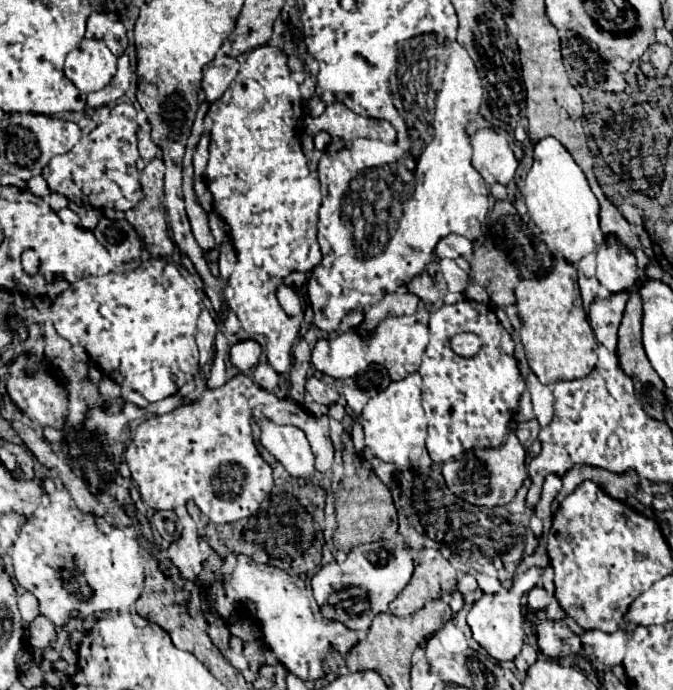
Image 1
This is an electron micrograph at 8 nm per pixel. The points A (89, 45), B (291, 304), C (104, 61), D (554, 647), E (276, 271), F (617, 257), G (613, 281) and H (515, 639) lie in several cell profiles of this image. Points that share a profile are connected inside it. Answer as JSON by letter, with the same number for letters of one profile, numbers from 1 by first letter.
{"A":1,"B":2,"C":1,"D":3,"E":4,"F":5,"G":5,"H":6}

